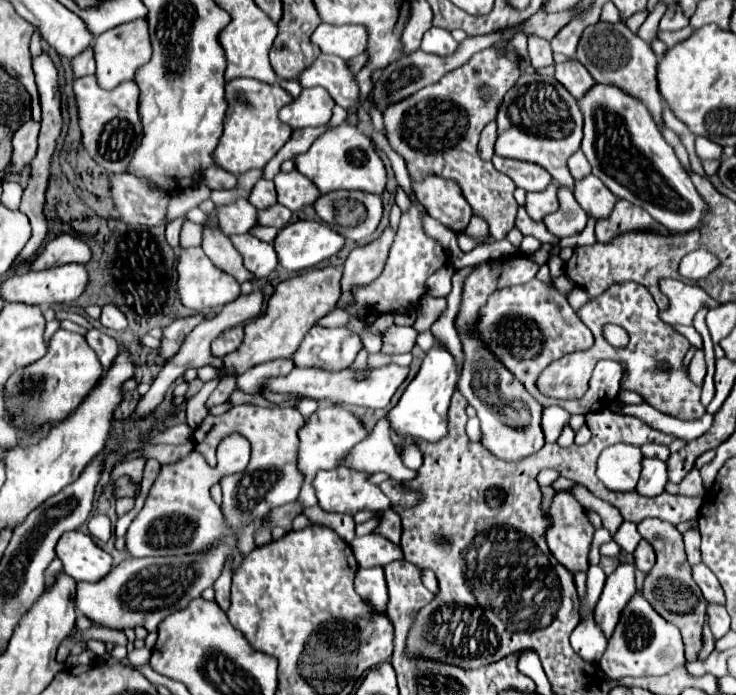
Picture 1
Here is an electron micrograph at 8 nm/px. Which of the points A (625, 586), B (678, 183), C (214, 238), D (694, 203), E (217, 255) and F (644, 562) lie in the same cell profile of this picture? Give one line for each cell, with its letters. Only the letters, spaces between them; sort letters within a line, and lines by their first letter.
A
B D
C E
F

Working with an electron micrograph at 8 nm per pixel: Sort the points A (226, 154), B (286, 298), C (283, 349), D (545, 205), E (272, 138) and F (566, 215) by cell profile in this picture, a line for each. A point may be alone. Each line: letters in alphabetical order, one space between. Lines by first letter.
A E
B C
D
F

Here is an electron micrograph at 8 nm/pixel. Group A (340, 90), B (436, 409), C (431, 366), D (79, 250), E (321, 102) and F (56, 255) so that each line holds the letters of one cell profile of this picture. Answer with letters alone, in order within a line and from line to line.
A
B C
D F
E

